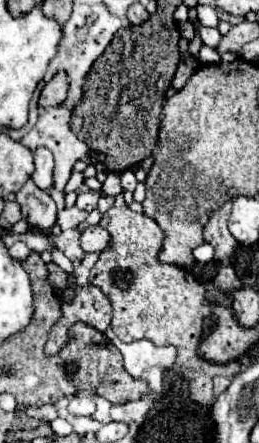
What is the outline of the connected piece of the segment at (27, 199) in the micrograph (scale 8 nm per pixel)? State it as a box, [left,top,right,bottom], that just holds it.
[16,180,58,234]

